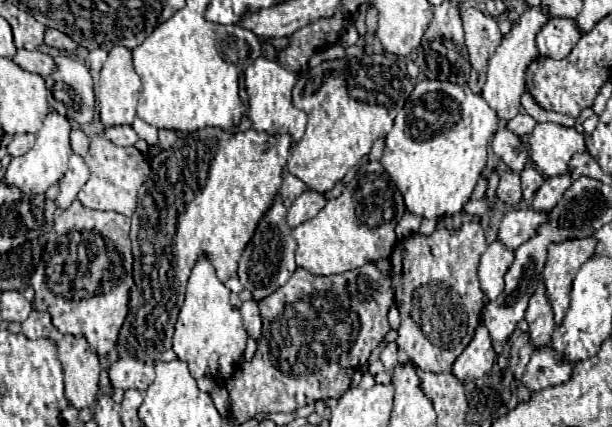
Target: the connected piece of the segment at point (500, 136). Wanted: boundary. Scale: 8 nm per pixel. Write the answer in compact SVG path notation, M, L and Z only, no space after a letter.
M499 128L491 140L491 148L513 172L523 170L529 152L519 136L509 132L507 128Z

